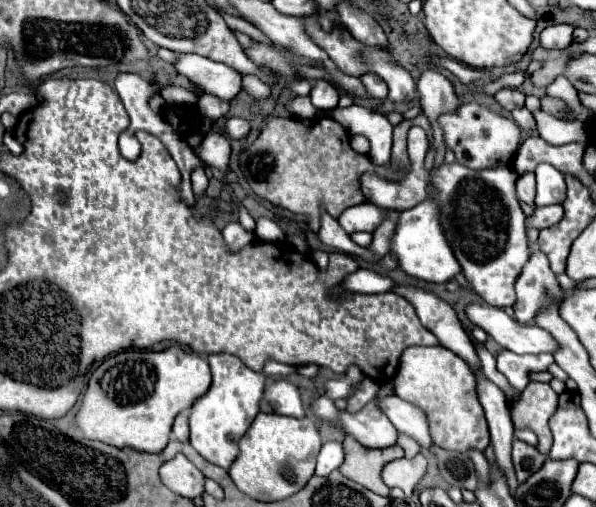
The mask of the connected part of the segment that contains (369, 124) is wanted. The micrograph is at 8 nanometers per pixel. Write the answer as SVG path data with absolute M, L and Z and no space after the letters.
M352 104L348 108L336 108L332 118L338 120L350 134L362 134L370 140L370 156L376 160L376 164L388 162L393 126L384 114Z

